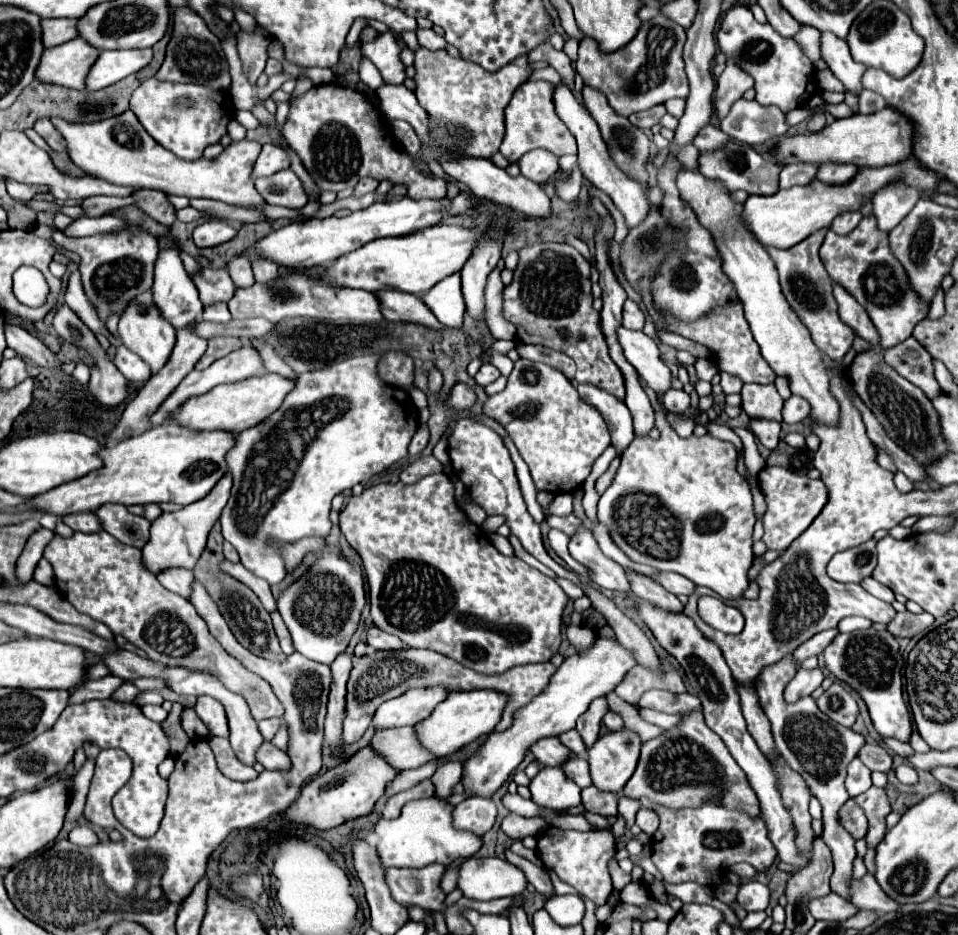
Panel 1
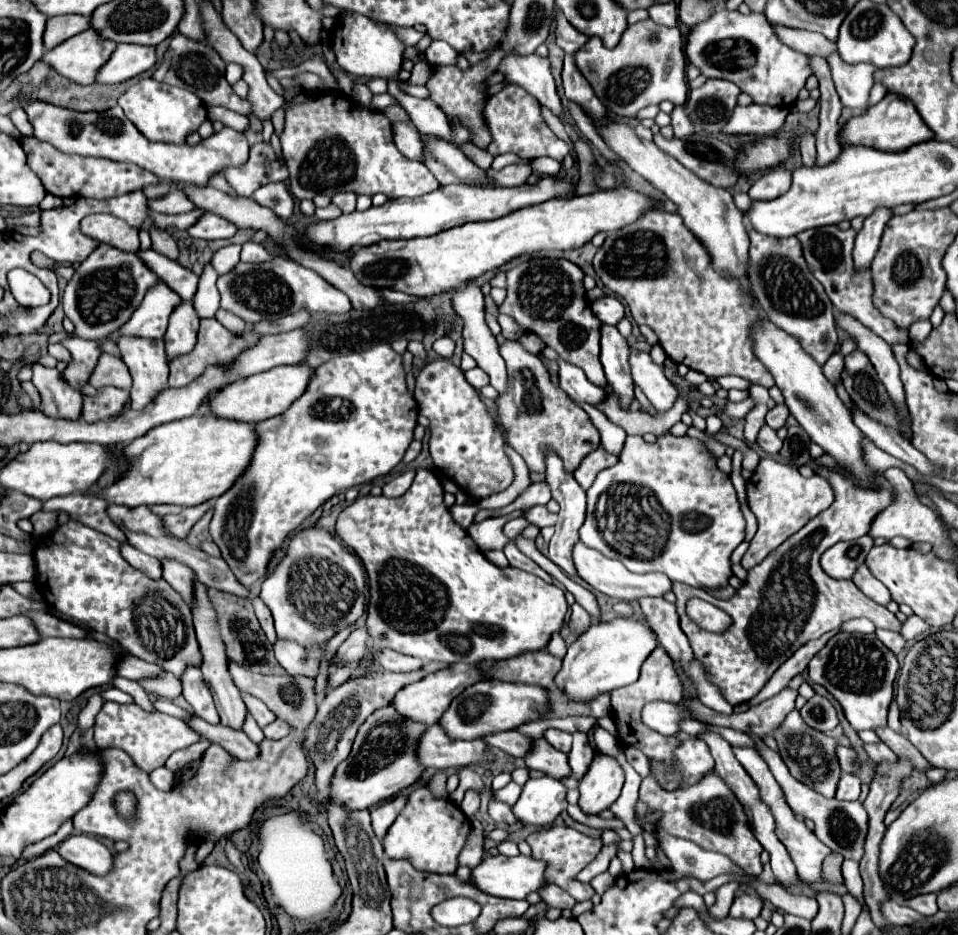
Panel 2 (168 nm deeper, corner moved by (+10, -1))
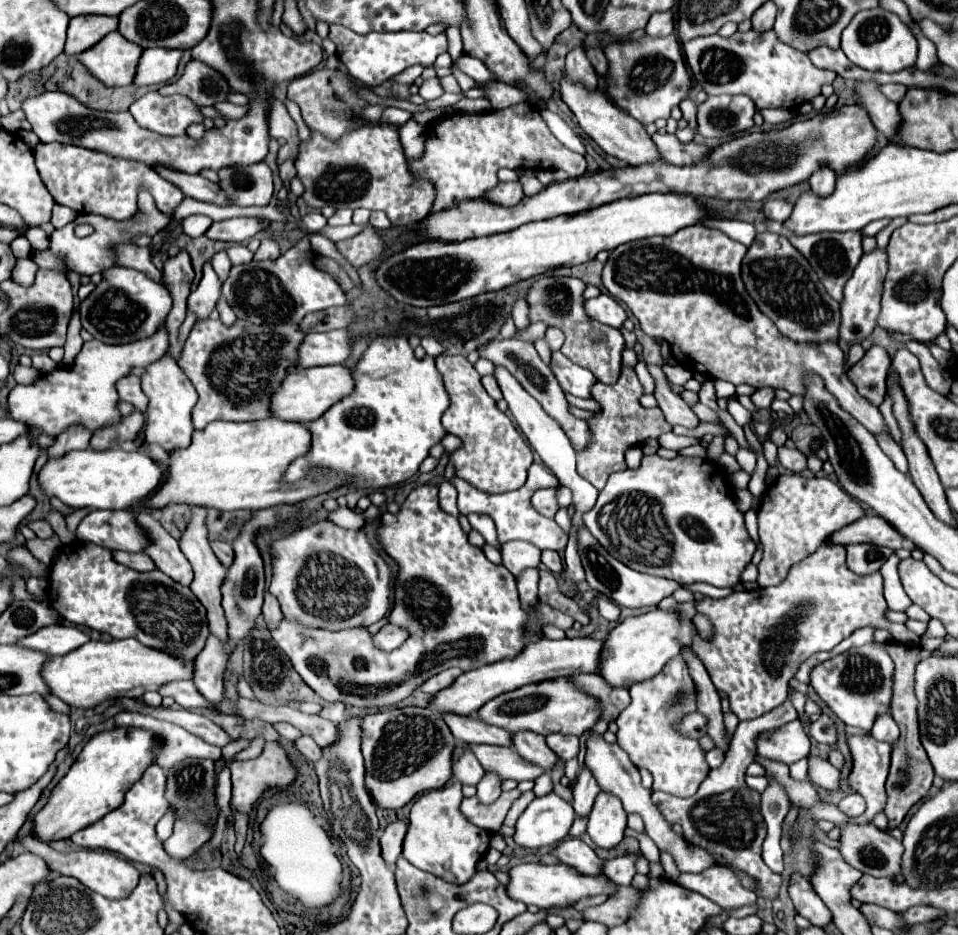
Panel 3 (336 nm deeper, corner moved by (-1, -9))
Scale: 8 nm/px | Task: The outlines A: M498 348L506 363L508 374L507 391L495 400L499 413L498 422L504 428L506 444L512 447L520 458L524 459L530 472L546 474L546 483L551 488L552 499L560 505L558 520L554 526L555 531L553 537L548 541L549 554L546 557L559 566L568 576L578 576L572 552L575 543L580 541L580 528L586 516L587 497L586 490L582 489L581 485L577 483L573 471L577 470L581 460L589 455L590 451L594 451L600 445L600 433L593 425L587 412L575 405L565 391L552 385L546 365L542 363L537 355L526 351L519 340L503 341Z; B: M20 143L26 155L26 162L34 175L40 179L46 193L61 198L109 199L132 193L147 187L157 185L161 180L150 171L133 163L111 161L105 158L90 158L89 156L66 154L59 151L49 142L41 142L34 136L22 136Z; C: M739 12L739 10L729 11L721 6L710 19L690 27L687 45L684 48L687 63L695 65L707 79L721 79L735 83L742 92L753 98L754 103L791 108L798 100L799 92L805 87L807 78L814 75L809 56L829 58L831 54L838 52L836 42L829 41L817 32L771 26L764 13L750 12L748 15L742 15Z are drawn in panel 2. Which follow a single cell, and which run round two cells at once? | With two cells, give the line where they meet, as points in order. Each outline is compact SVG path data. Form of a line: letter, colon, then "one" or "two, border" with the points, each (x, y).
A: two, border (545, 473), (542, 450), (548, 445), (558, 454), (564, 469), (572, 474)
B: one
C: two, border (773, 26), (774, 32), (783, 42), (808, 56)

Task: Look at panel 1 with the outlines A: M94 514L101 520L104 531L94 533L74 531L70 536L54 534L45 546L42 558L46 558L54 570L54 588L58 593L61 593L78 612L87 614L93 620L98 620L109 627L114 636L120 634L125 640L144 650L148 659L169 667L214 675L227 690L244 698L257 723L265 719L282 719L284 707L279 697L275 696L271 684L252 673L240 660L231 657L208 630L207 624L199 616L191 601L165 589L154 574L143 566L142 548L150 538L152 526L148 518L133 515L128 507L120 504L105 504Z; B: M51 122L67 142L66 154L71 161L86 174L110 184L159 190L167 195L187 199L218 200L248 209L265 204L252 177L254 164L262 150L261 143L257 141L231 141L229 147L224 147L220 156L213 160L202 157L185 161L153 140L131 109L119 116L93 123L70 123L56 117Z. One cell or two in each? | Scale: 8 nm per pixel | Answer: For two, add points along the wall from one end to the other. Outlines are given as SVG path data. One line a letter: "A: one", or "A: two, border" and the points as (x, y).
A: two, border (104, 531), (108, 531), (121, 541), (141, 549)
B: one

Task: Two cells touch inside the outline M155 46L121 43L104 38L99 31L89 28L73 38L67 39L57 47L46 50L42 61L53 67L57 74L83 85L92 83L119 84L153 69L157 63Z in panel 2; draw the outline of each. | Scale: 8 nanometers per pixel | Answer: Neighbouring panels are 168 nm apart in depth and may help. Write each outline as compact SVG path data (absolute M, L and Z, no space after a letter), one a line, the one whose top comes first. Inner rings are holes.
M89 28L57 47L46 50L42 61L53 67L57 74L83 85L96 83L97 74L118 44L104 38L99 31Z
M121 43L97 74L96 82L119 84L153 69L157 63L155 46Z

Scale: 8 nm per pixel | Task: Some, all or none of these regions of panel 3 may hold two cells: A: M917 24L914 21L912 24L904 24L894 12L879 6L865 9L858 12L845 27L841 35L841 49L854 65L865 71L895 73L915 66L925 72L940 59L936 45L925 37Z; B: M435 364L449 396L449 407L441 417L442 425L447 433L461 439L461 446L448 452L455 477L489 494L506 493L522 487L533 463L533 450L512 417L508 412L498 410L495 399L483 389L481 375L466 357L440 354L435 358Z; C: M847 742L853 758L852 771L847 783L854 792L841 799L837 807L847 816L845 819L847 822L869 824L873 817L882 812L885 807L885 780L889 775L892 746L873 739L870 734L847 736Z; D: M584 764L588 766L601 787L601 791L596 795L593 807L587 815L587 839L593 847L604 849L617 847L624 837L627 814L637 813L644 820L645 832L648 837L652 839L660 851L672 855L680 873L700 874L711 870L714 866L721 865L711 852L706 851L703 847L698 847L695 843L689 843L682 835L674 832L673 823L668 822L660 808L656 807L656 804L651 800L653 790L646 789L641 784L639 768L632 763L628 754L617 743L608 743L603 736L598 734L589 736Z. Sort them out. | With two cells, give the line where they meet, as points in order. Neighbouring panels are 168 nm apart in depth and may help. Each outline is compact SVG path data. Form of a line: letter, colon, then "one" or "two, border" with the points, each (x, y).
A: two, border (907, 25), (917, 43), (915, 65)
B: one
C: two, border (854, 792), (857, 792), (864, 799), (866, 807), (862, 814), (847, 818)
D: two, border (601, 790), (608, 790), (614, 794), (627, 813)

